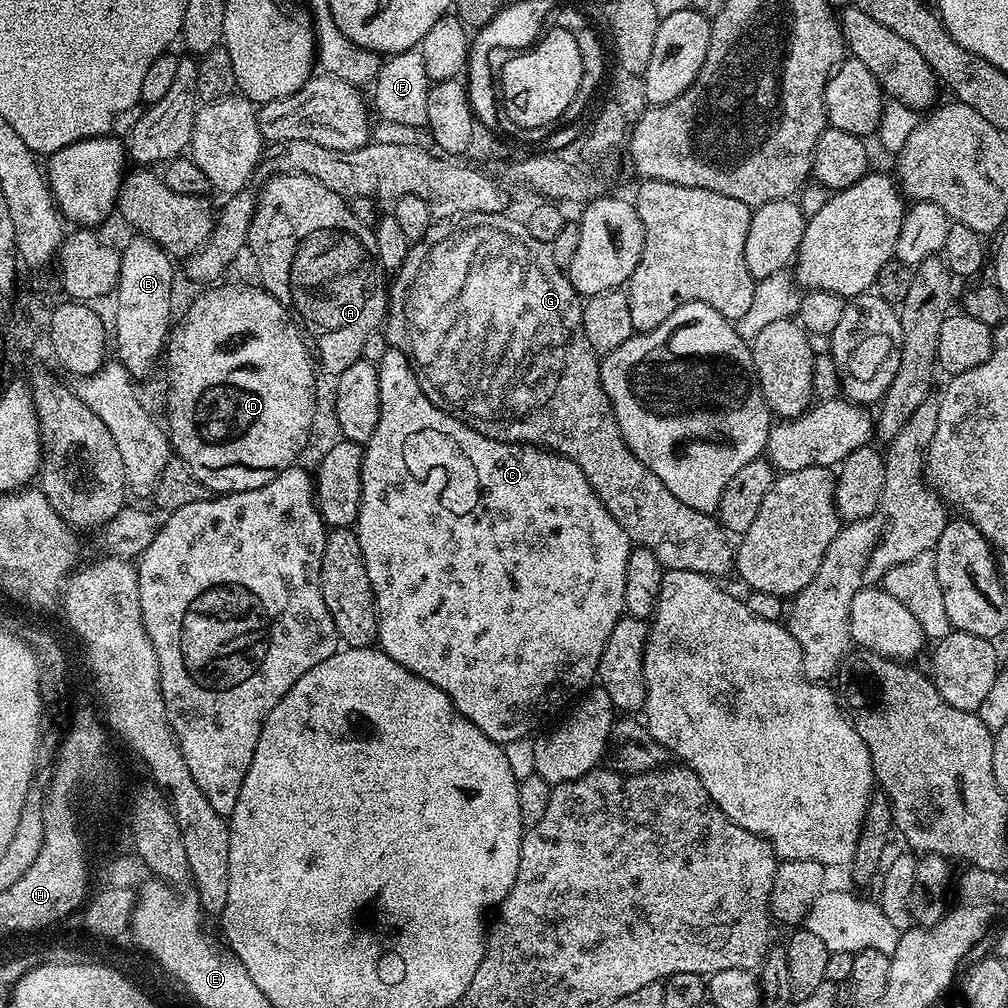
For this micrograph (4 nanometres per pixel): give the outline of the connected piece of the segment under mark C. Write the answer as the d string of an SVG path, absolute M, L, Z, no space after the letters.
M388 347L386 354L382 354L376 369L378 370L380 413L378 414L378 426L374 429L374 434L370 434L368 443L363 445L362 494L360 495L360 509L358 510L358 518L354 525L354 531L358 538L358 546L362 546L362 558L366 562L366 574L370 574L370 586L374 590L378 647L381 652L386 653L390 658L394 658L394 662L398 662L398 666L406 666L406 670L418 674L418 678L426 678L426 682L438 686L438 690L445 692L450 698L450 702L454 702L456 710L461 712L466 718L470 718L470 722L474 722L474 726L478 726L478 730L482 730L482 734L486 734L486 738L490 738L495 744L502 746L506 742L514 742L514 738L532 736L537 731L535 728L555 708L562 707L567 700L569 702L575 701L597 679L602 650L606 646L606 638L610 638L610 630L614 630L614 626L620 621L620 617L625 615L626 562L632 556L634 545L629 540L626 530L622 530L622 526L618 526L618 522L612 517L610 510L606 510L606 506L600 501L598 494L590 486L590 482L586 482L586 474L582 474L582 470L569 456L560 456L557 452L550 452L543 446L535 444L511 444L508 440L495 440L486 434L482 434L477 428L472 427L471 424L461 419L459 415L445 410L437 401L431 400L425 394L410 361L407 360L406 354L402 354L402 350Z

